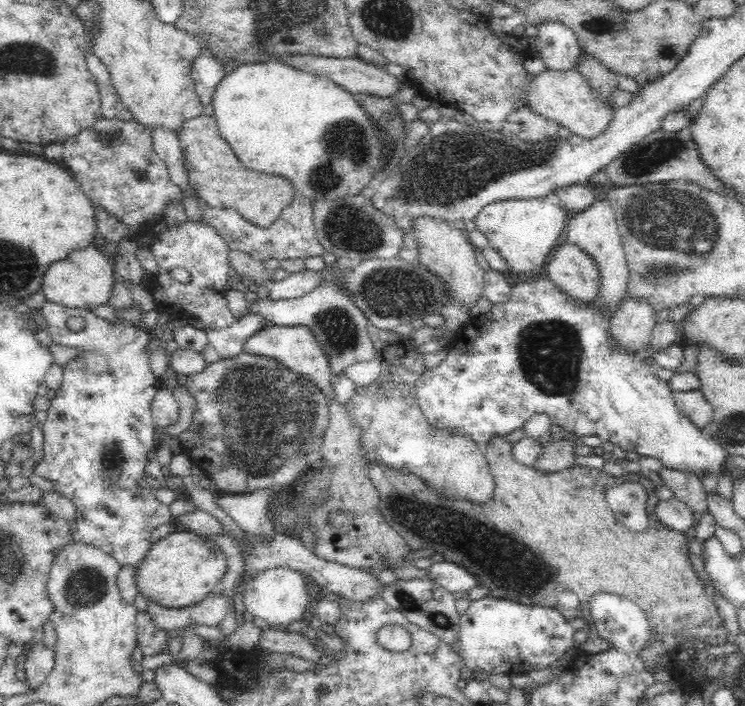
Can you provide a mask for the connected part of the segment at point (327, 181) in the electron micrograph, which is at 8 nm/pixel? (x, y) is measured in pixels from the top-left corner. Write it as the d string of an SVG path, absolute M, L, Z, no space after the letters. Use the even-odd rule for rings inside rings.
M280 62L247 63L236 66L212 92L211 106L220 137L246 168L287 178L297 193L312 200L356 196L362 187L374 185L385 154L381 132L358 101L334 82L300 72Z

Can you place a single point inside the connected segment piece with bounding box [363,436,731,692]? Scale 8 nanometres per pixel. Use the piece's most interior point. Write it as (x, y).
(563, 516)

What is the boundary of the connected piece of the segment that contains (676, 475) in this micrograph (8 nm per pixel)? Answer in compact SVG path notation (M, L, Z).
M666 466L658 470L658 475L679 502L700 515L708 512L707 492L703 488L700 476L687 470L676 470Z

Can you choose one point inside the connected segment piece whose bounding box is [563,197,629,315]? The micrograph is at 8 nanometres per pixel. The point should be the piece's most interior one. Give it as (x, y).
(595, 230)

